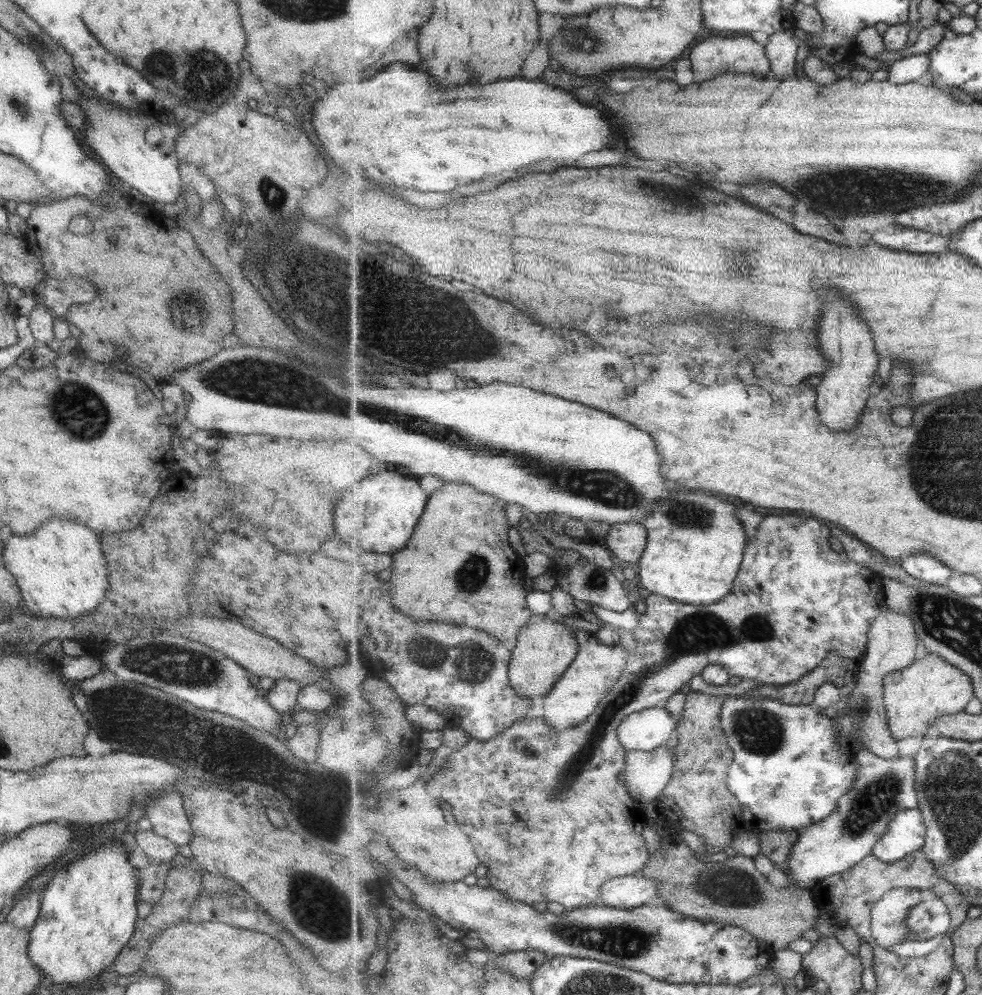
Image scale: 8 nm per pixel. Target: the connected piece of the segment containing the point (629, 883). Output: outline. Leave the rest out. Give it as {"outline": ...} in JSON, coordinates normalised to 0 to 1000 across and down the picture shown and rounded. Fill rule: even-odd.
{"outline":[[[654,878],[630,881],[612,892],[612,907],[622,912],[650,913],[673,901],[671,888]]]}

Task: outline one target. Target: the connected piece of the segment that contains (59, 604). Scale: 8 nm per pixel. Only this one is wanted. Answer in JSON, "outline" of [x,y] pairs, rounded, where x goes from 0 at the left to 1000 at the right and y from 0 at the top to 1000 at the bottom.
{"outline":[[[53,521],[31,539],[10,537],[3,560],[22,595],[24,609],[35,620],[69,622],[88,618],[104,607],[112,589],[100,537],[71,523]]]}

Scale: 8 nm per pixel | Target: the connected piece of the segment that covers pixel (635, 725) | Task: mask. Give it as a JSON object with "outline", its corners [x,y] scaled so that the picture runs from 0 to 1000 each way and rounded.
{"outline":[[[666,711],[643,718],[630,737],[640,754],[662,756],[680,748],[690,732],[690,726],[680,714]]]}

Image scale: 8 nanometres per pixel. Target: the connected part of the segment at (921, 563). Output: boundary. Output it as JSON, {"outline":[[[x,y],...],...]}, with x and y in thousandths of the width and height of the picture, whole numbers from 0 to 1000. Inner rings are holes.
{"outline":[[[930,557],[922,559],[919,569],[933,581],[950,588],[963,588],[974,574],[950,557]]]}

